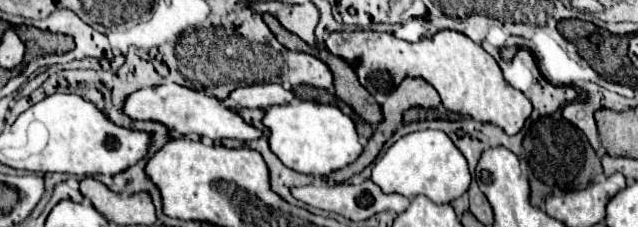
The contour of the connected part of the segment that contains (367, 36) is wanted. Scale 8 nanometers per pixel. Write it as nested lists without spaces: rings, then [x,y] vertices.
[[[441,30],[435,36],[423,38],[415,44],[399,40],[387,32],[331,32],[325,38],[325,46],[339,58],[359,62],[357,76],[365,90],[367,86],[377,86],[381,88],[377,94],[389,94],[407,76],[423,78],[439,92],[447,110],[481,122],[491,122],[507,134],[517,134],[533,108],[527,96],[503,78],[503,72],[493,56],[461,32]]]

